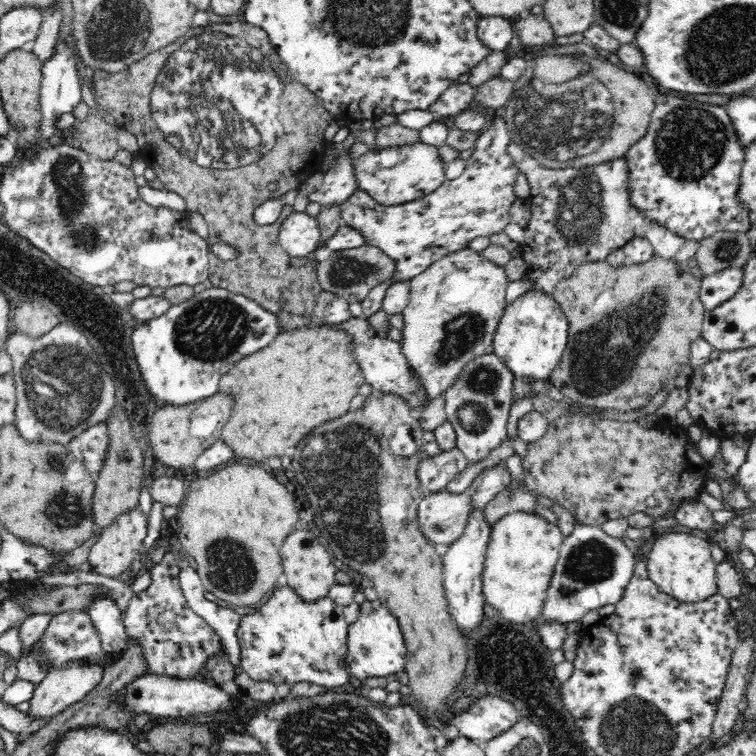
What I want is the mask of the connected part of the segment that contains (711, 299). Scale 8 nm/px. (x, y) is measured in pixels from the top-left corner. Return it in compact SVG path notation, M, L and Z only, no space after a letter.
M728 268L706 275L700 288L700 299L704 303L704 308L715 309L732 298L742 284L742 277L741 268Z

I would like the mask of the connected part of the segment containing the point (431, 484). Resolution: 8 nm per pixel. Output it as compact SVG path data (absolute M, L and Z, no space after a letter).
M458 449L422 460L417 473L420 485L428 493L444 491L452 480L464 472L467 463L468 458Z

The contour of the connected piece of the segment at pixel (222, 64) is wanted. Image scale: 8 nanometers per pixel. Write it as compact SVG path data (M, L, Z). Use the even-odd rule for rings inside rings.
M240 19L231 23L190 27L180 38L136 60L126 70L111 73L96 69L91 73L95 78L95 102L110 113L120 126L137 137L138 156L148 168L154 170L162 190L178 194L188 213L197 212L202 216L208 228L208 243L226 244L234 248L236 257L232 259L222 260L214 253L209 253L207 279L210 284L257 302L279 319L280 332L288 332L315 319L313 305L321 291L315 260L311 255L299 262L279 246L277 237L283 220L294 214L292 206L284 207L280 218L266 226L258 226L254 222L253 210L262 202L281 198L289 190L298 189L309 178L319 176L324 148L328 144L324 139L324 131L328 126L324 126L324 122L330 124L335 118L324 108L321 100L293 76L289 75L280 82L272 66L278 68L282 62L274 62L274 58L278 60L268 33L262 27ZM218 98L228 106L218 106L218 112L224 116L224 120L228 120L228 126L214 124L214 114L212 124L206 118L206 114L210 114L206 108L212 108L214 112L214 106L206 104L214 104L214 100L218 104ZM312 124L316 124L316 130L306 130L306 126L310 128ZM284 126L300 126L304 136L296 134L296 130L285 130ZM272 182L278 184L277 190L268 188Z

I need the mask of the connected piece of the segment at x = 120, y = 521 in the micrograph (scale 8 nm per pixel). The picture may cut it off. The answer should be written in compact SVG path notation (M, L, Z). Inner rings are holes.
M139 507L127 510L125 513L118 515L108 526L100 528L99 540L90 548L88 557L93 572L118 578L138 558L143 549L143 540L147 536L147 528L148 515Z

